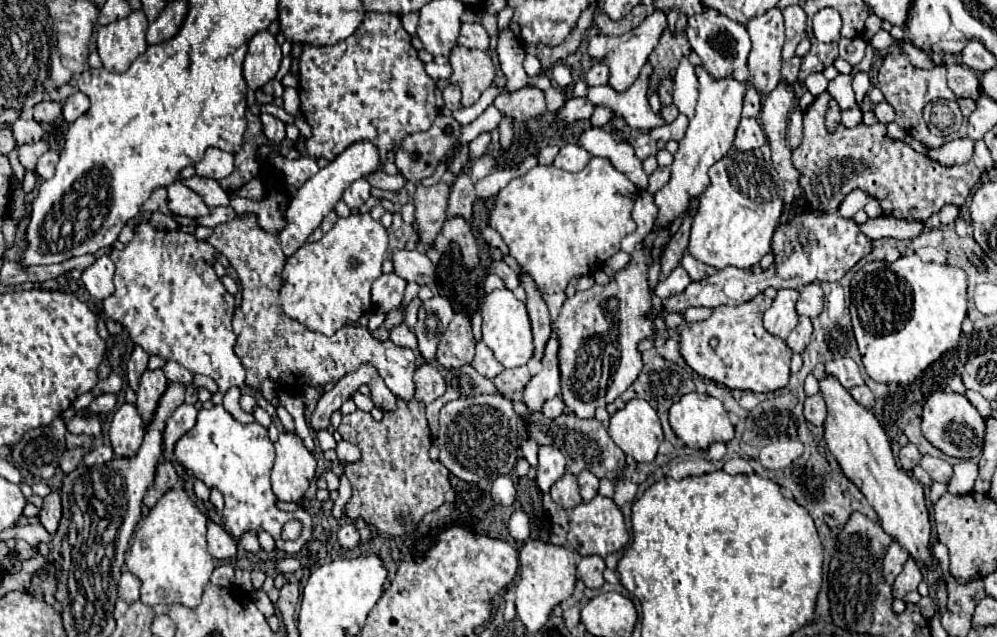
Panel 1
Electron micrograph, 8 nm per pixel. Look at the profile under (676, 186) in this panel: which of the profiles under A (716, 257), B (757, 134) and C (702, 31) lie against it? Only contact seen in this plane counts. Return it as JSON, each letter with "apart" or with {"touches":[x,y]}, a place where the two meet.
{"A":{"touches":[708,170]},"B":{"touches":[735,132]},"C":{"touches":[722,78]}}

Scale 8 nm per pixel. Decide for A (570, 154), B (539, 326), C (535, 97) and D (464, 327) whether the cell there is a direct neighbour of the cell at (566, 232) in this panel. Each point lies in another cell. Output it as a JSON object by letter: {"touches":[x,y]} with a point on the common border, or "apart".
{"A":{"touches":[571,171]},"B":{"touches":[532,279]},"C":"apart","D":"apart"}

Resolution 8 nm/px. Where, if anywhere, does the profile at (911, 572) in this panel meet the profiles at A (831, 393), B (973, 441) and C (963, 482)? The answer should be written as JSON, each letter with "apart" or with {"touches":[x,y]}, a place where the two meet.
{"A":{"touches":[916,560]},"B":"apart","C":"apart"}

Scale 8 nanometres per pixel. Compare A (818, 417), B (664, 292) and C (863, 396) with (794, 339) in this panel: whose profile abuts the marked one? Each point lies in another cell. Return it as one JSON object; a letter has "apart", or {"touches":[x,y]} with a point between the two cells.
{"A":"apart","B":"apart","C":"apart"}

